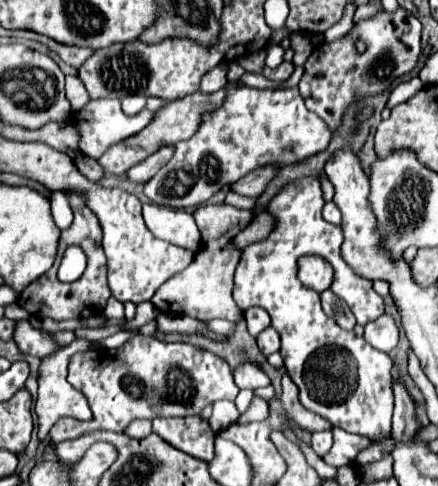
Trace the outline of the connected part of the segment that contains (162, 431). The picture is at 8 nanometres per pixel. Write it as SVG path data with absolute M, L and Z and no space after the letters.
M157 416L157 418L153 418L153 432L159 434L165 442L175 446L177 450L191 454L193 458L199 458L199 460L205 460L205 462L209 462L213 458L213 438L215 438L215 434L213 434L213 430L209 430L209 422L199 418L199 416L189 416L189 418Z

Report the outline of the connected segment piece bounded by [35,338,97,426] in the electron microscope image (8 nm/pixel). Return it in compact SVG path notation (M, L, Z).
M75 338L71 344L67 344L65 348L41 358L41 364L39 364L39 398L37 398L37 404L35 404L35 412L39 416L39 426L53 426L57 422L57 418L64 416L73 417L81 421L91 420L93 414L89 408L88 402L81 394L77 392L73 386L69 386L67 382L67 364L69 364L69 358L77 352L87 352L91 348L95 348L97 344L91 342L91 340L85 340L85 338Z

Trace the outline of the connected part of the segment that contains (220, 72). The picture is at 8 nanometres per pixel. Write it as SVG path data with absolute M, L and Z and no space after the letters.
M221 64L221 66L215 66L213 70L209 70L201 80L201 90L203 92L217 92L217 90L225 88L227 72L229 72L227 64Z

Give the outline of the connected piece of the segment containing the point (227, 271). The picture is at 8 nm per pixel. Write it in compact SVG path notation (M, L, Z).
M203 204L193 212L193 218L199 226L205 251L197 251L191 264L181 274L176 274L163 283L151 298L151 302L161 312L187 314L197 320L225 318L235 322L241 318L241 310L233 302L231 288L233 288L233 272L239 260L239 250L235 250L229 242L239 230L243 230L253 220L253 214L251 210L240 210L227 204L221 206Z

